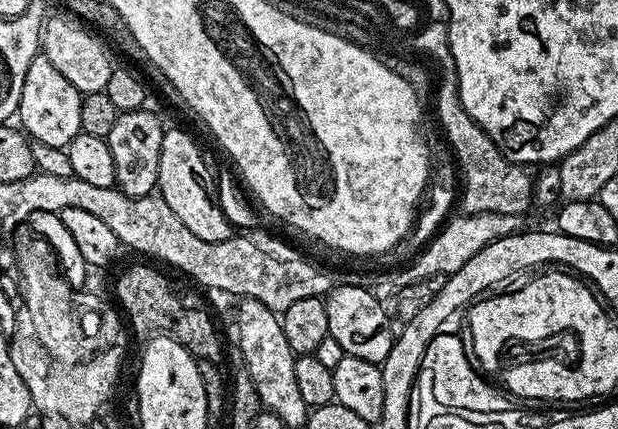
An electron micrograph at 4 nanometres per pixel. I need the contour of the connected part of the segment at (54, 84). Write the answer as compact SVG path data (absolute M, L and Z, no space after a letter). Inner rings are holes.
M36 55L33 63L29 63L29 71L25 71L17 121L31 141L66 150L67 144L81 131L82 102L83 94L77 91L77 87L73 87L73 83L69 83L69 79L65 79L47 57Z

